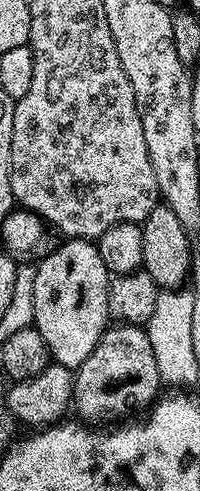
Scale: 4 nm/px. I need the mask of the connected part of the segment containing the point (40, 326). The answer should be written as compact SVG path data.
M73 237L57 244L52 252L36 265L34 275L34 319L33 326L46 339L49 358L55 364L64 365L68 369L76 370L82 363L86 363L86 355L94 351L100 337L110 324L108 315L108 282L110 274L106 263L102 263L102 255L98 247L91 240Z

